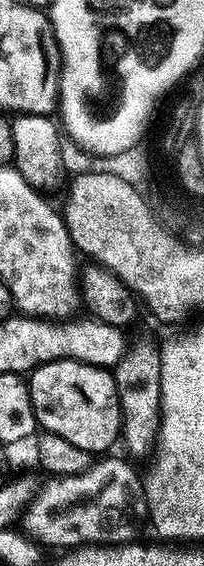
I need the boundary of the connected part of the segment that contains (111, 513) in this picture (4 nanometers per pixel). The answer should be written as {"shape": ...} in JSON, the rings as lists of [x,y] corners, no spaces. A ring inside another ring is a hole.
{"shape":[[[100,458],[95,462],[92,462],[88,468],[82,470],[80,473],[74,473],[72,476],[60,476],[53,475],[51,478],[48,478],[44,484],[39,485],[38,491],[34,499],[28,503],[28,507],[24,509],[22,513],[22,524],[24,522],[23,531],[26,533],[27,539],[41,545],[47,546],[49,544],[52,548],[60,548],[56,550],[71,550],[74,548],[79,548],[85,544],[126,544],[137,539],[136,536],[140,532],[140,527],[145,527],[146,517],[148,514],[148,499],[144,496],[144,482],[141,476],[141,473],[138,471],[135,472],[130,465],[127,464],[124,460],[104,460],[108,458]]]}

